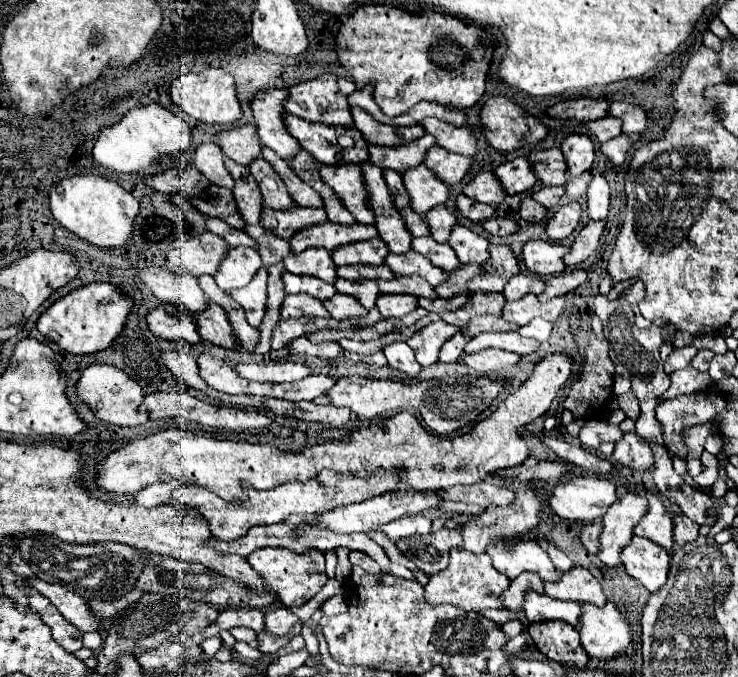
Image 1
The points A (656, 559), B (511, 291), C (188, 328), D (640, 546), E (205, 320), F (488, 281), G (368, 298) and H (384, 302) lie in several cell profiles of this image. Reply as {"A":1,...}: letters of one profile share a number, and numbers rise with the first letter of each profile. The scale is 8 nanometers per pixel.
{"A":1,"B":2,"C":3,"D":1,"E":4,"F":5,"G":6,"H":7}

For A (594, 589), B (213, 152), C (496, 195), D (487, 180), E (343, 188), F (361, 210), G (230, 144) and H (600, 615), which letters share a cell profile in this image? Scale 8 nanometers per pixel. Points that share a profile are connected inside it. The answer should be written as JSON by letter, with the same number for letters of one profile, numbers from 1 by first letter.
{"A":1,"B":2,"C":3,"D":3,"E":4,"F":4,"G":5,"H":6}

